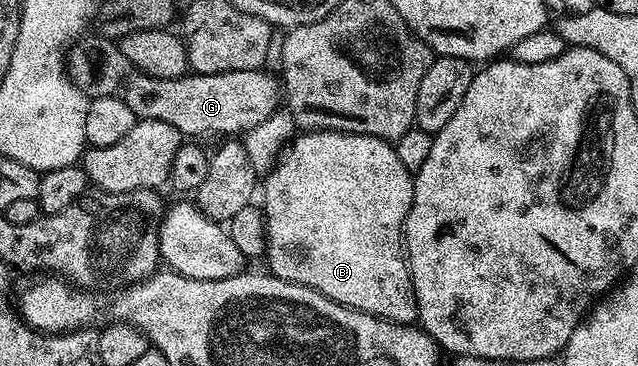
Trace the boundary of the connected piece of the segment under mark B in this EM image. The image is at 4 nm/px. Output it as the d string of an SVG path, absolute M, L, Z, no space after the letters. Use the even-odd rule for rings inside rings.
M331 129L302 131L287 144L284 152L274 162L274 168L265 174L264 181L266 181L266 186L263 184L260 189L260 208L262 216L266 219L266 256L264 261L265 264L270 264L267 265L269 272L285 281L308 287L344 307L367 313L373 317L382 317L385 321L394 321L397 325L409 325L418 321L418 304L414 294L414 284L410 278L410 266L404 252L404 230L406 216L412 207L414 178L406 170L404 163L400 163L400 155L396 155L391 142L363 133L341 133Z

